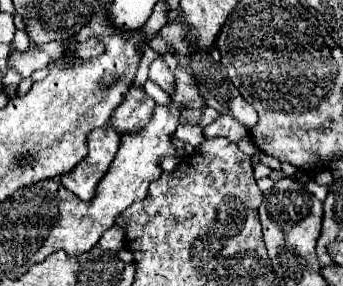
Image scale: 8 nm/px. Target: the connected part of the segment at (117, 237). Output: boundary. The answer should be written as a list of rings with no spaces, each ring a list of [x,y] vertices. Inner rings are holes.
[[[112,226],[110,230],[104,232],[104,236],[100,238],[98,244],[100,244],[104,250],[122,250],[122,248],[124,248],[124,234],[122,234],[116,226]]]

